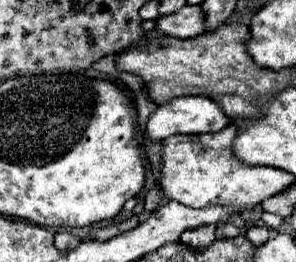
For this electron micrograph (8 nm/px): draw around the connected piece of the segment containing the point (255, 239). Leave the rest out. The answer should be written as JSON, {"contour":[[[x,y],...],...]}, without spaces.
{"contour":[[[251,226],[245,236],[247,236],[247,240],[249,240],[253,246],[261,246],[263,242],[267,242],[267,238],[271,236],[271,232],[269,232],[267,226]]]}

